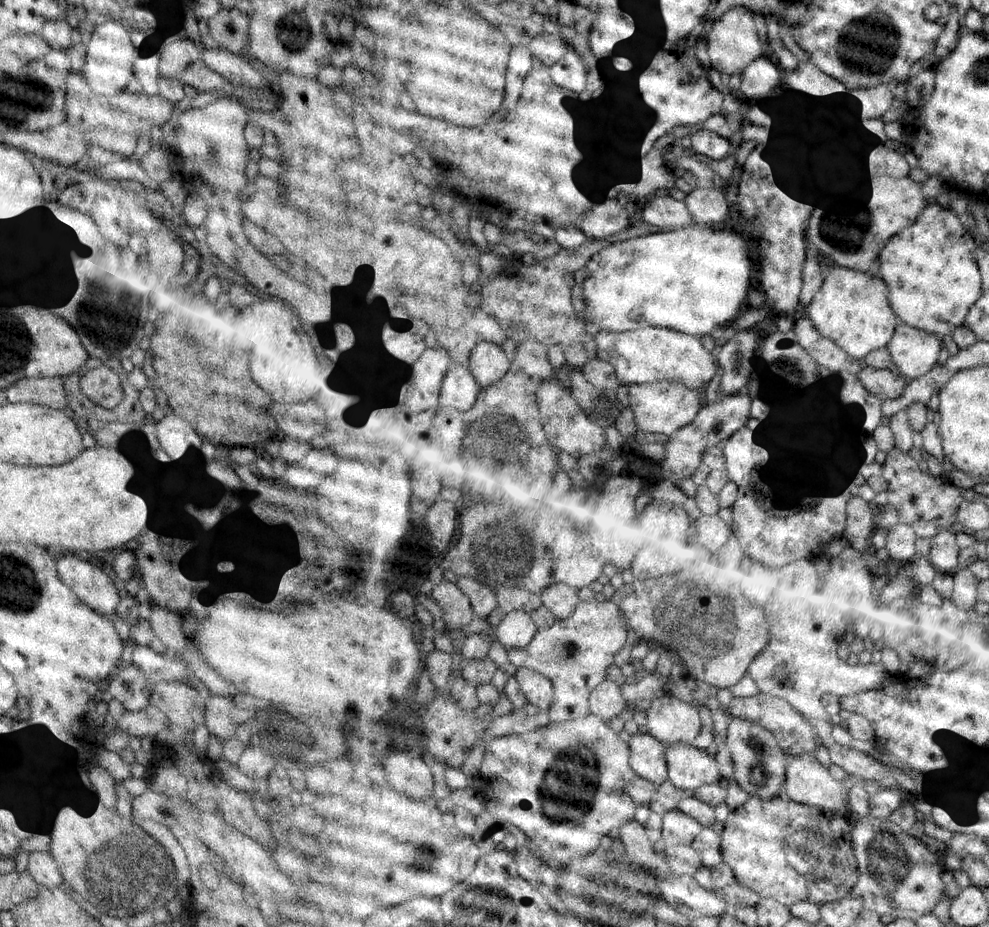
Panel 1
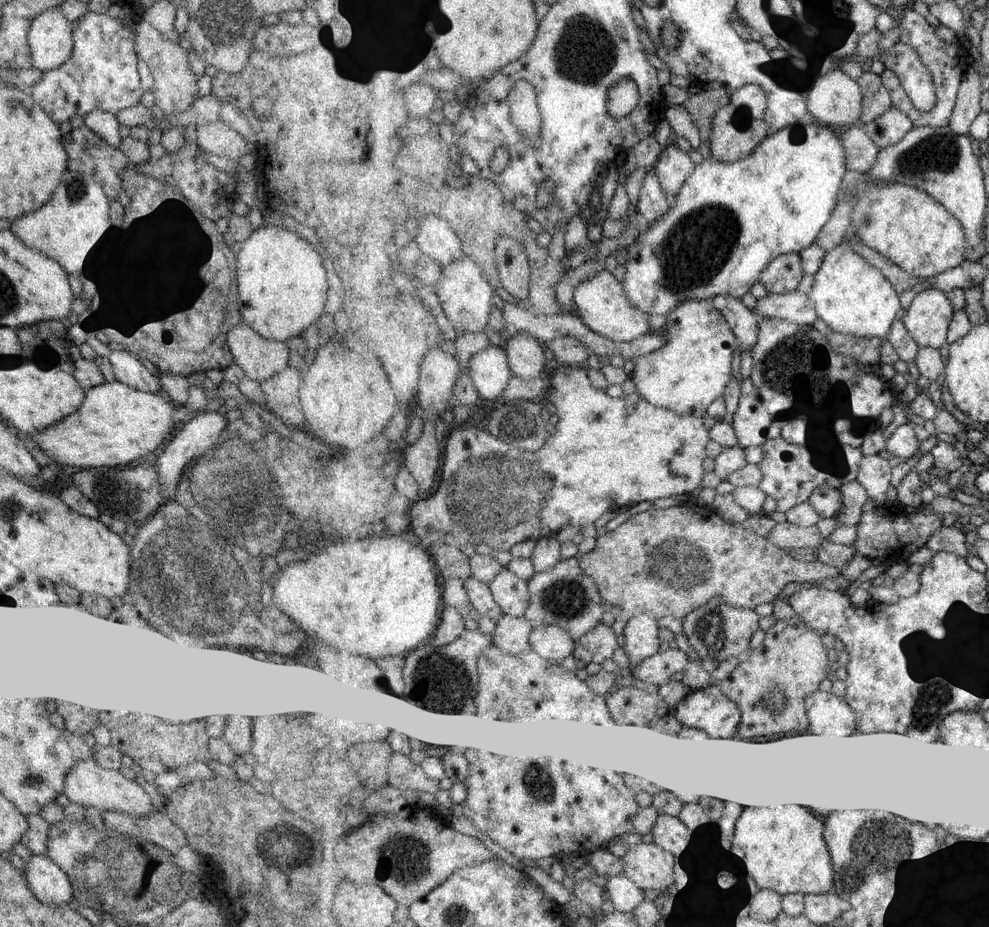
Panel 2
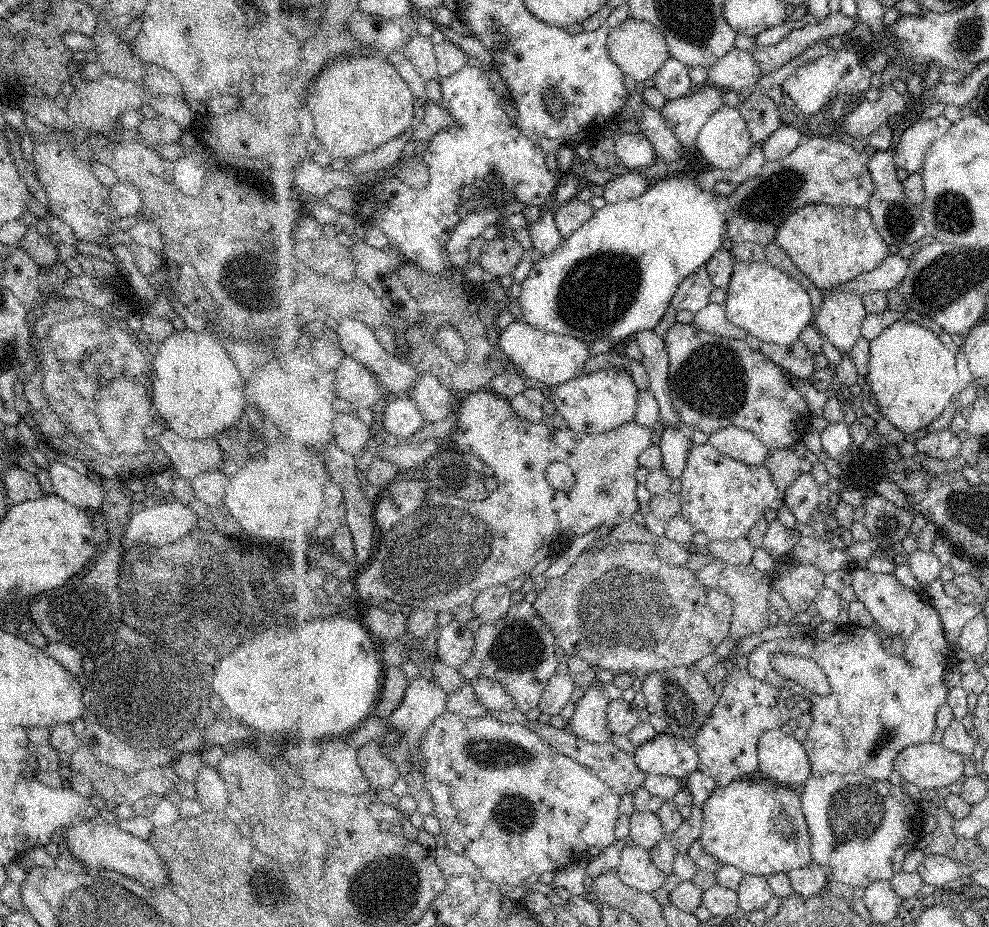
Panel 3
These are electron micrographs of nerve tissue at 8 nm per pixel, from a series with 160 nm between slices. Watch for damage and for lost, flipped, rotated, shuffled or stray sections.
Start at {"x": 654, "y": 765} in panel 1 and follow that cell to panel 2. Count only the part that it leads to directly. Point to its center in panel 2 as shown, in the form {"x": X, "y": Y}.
{"x": 643, "y": 636}

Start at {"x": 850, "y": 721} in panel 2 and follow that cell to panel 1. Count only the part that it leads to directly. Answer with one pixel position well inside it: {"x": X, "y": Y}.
{"x": 807, "y": 781}

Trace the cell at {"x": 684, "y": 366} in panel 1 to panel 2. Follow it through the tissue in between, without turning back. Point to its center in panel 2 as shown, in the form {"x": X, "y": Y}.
{"x": 603, "y": 304}

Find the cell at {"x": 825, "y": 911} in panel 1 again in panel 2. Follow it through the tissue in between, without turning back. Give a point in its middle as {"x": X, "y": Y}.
{"x": 822, "y": 910}

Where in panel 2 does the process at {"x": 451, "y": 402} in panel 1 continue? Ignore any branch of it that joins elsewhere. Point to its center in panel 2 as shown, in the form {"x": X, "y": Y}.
{"x": 491, "y": 372}

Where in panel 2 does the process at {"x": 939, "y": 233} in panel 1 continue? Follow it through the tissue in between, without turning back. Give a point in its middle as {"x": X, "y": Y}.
{"x": 908, "y": 226}

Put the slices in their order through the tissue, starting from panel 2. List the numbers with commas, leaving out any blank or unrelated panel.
2, 3, 1

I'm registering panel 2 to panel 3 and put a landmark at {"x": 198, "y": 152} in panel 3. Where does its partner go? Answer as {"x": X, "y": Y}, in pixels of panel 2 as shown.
{"x": 309, "y": 52}

